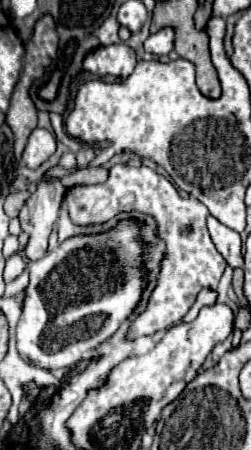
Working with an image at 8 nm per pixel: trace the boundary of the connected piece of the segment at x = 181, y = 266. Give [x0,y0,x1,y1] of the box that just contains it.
[65,166,227,340]

